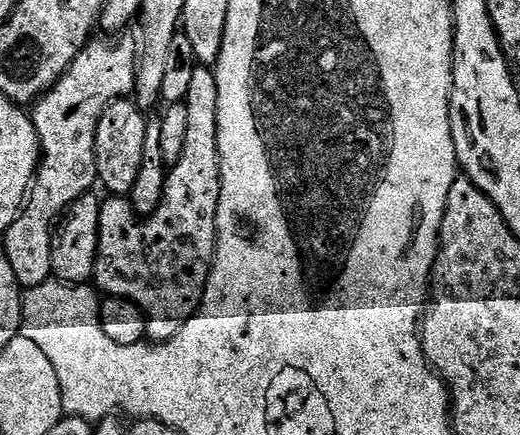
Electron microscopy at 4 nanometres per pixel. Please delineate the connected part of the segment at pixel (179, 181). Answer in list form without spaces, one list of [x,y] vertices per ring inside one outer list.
[[[211,68],[194,71],[186,102],[190,120],[186,126],[186,148],[182,159],[167,170],[164,198],[150,216],[137,217],[127,196],[112,195],[101,204],[98,255],[94,285],[101,294],[133,301],[148,319],[148,337],[153,342],[169,341],[196,314],[204,298],[208,273],[216,257],[216,216],[220,202],[220,152],[218,151],[218,83]]]

